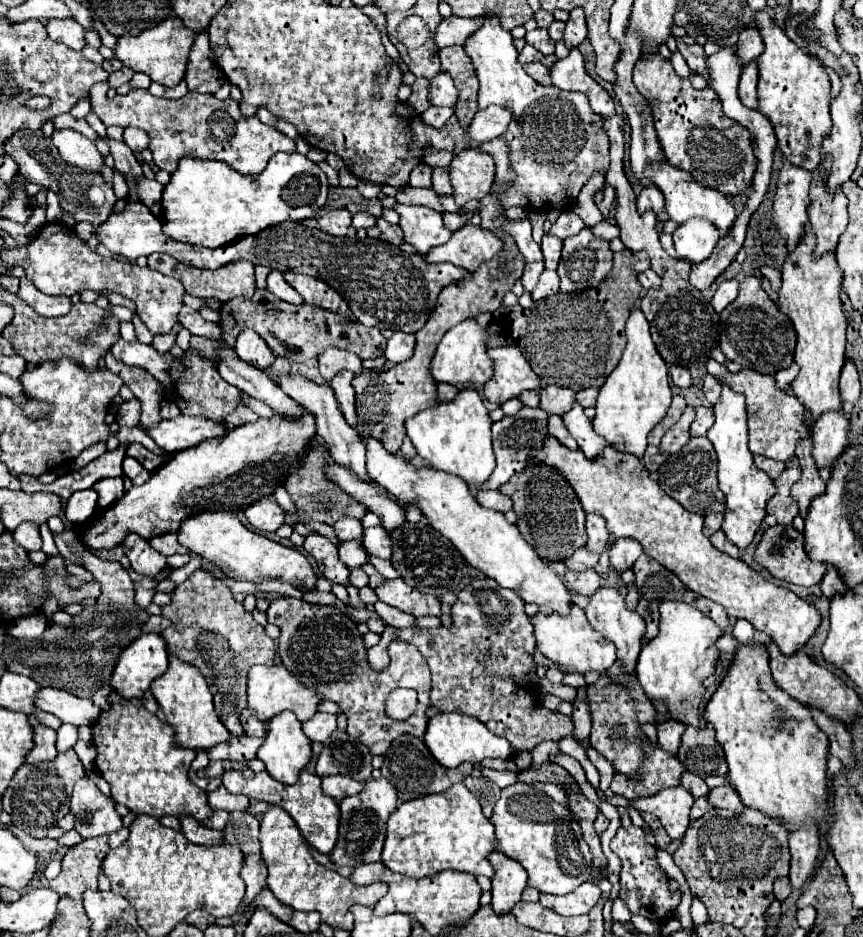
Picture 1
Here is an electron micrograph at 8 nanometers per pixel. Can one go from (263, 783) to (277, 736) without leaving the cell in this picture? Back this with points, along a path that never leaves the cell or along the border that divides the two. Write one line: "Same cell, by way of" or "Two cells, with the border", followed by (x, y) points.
Two cells, with the border (265, 770), (274, 779), (280, 781), (280, 783), (294, 785), (299, 779), (299, 774), (306, 768)

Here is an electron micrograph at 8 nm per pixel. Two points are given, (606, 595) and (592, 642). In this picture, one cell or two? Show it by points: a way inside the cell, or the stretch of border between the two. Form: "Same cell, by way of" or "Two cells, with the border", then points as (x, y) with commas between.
Two cells, with the border (584, 610), (590, 625), (602, 637), (605, 637), (605, 640), (612, 641), (617, 649), (617, 664), (612, 665), (606, 675)

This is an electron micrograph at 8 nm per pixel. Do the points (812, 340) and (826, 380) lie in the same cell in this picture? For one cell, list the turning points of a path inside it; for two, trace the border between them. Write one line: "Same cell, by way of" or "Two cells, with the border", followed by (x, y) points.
Same cell, by way of (820, 360)

